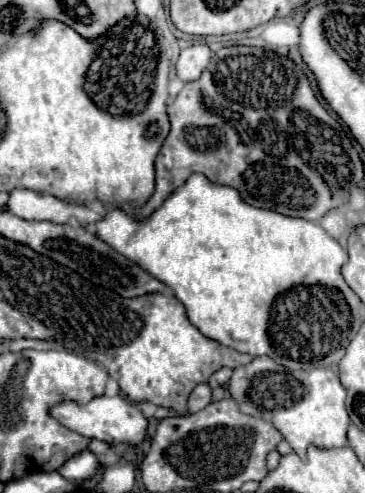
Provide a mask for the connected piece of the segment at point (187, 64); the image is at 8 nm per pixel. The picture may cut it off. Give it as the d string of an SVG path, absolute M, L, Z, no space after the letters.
M194 43L186 49L182 49L178 63L176 63L178 79L180 81L196 81L200 77L200 73L204 71L204 65L208 65L210 57L212 57L212 51L204 43Z

